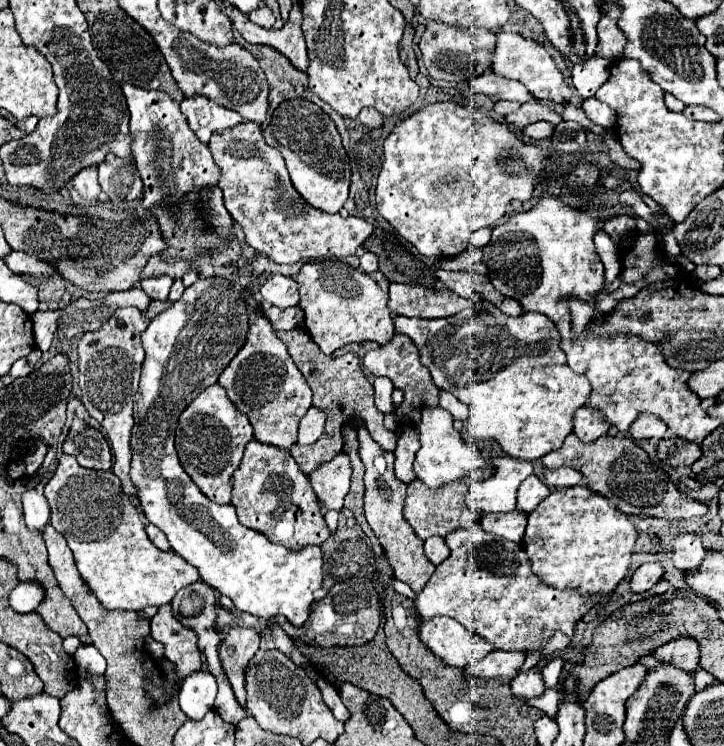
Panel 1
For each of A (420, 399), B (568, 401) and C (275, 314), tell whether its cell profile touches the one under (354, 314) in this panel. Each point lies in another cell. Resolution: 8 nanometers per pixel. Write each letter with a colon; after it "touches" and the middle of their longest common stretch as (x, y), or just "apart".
A: touches (389, 341)
B: touches (393, 324)
C: touches (302, 310)

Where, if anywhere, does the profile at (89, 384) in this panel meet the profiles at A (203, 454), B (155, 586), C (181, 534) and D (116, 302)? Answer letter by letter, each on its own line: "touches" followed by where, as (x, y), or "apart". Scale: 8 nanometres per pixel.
A: apart
B: touches (122, 490)
C: touches (133, 417)
D: touches (104, 322)

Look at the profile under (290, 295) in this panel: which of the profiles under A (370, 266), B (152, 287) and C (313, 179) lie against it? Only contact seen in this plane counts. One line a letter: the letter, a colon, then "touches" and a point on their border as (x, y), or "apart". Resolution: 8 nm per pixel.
A: apart
B: apart
C: apart

